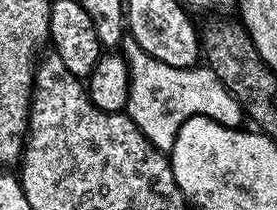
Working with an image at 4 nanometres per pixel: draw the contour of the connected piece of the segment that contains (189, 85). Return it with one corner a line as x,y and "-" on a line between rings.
123,36
120,52
126,58
130,72
130,94
125,107
125,114
136,123
136,127
146,136
148,143
156,148
169,151
176,143
176,135
182,124
193,117
207,117
229,129
237,129
243,124
244,114
240,103
216,79
209,67
191,67
177,69
160,63
136,39

